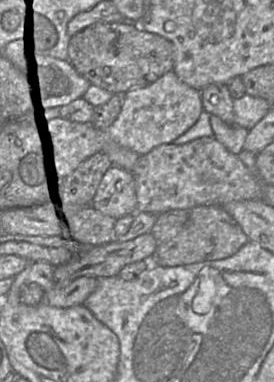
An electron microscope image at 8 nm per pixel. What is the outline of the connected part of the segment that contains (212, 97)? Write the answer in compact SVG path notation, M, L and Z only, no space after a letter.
M209 84L201 90L203 110L226 124L235 125L233 98L227 84Z

